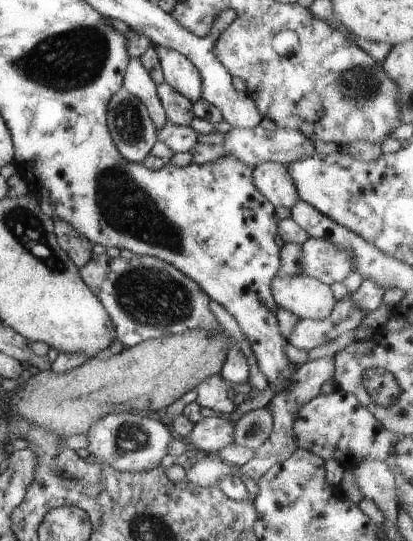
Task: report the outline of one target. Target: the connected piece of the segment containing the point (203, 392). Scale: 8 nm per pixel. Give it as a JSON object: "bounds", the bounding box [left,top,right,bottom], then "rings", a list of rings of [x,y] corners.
{"bounds":[197,375,237,415],"rings":[[[211,375],[197,387],[197,402],[201,407],[218,411],[221,415],[230,414],[236,410],[237,392],[221,375]]]}

